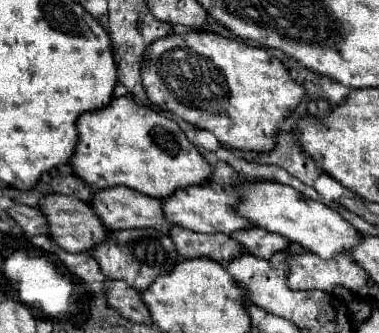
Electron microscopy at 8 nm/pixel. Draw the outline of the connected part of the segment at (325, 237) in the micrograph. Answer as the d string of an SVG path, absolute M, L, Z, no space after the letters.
M250 181L248 185L236 189L236 193L242 199L242 203L238 205L238 213L248 217L256 227L286 235L292 243L300 243L302 247L310 249L322 259L332 259L336 255L342 255L354 249L362 239L360 231L354 225L350 225L344 217L340 217L338 211L330 209L320 201L306 199L288 185L280 185L272 181Z

